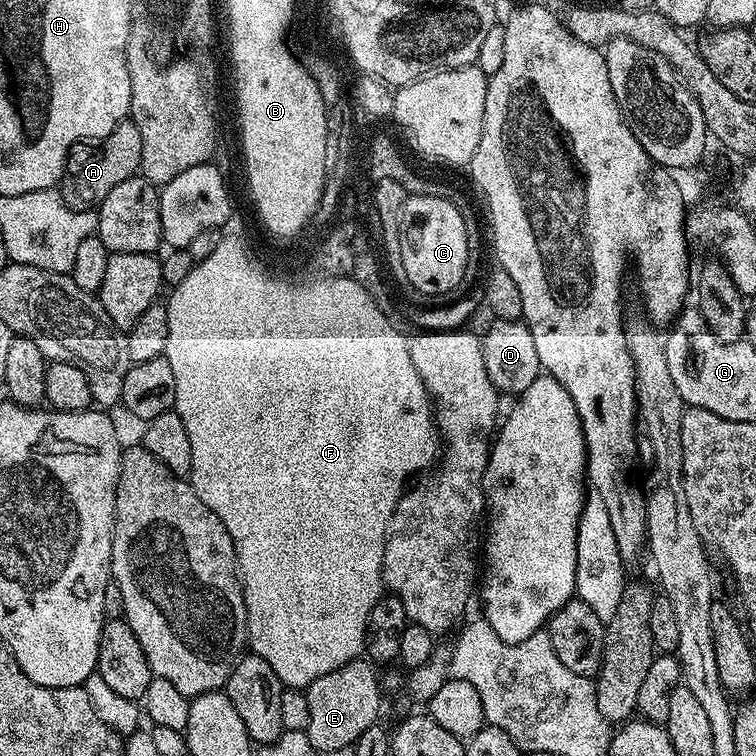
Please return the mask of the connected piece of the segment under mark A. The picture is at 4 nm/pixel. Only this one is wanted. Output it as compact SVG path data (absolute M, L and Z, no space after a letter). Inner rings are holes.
M125 118L103 140L72 145L72 151L68 153L66 175L58 191L74 210L89 211L93 206L99 205L106 198L106 194L110 194L110 190L118 186L118 182L126 182L126 178L137 175L141 162L142 134L138 134L138 126L131 118Z

